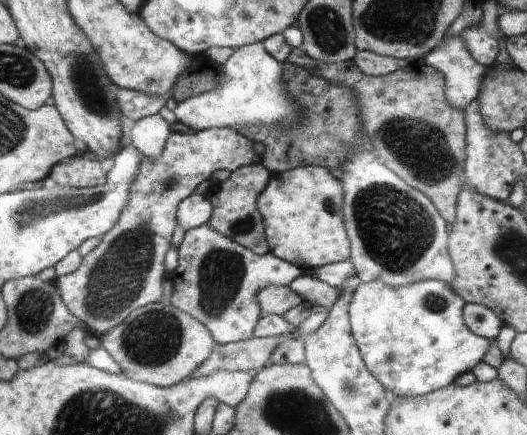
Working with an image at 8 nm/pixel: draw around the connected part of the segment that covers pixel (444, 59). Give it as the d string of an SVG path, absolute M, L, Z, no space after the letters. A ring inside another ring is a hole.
M462 35L443 40L424 61L442 72L447 101L459 111L479 96L483 77L489 72L489 67L471 57Z

